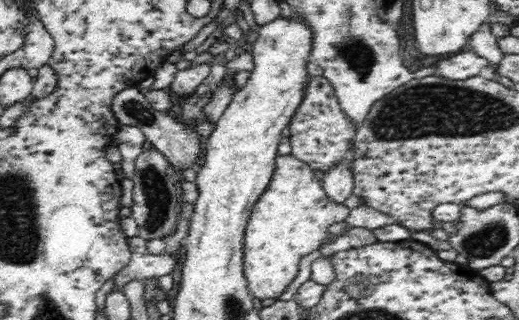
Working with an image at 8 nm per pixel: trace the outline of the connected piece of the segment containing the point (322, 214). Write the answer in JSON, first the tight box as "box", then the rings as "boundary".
{"box":[244,153,378,300],"boundary":[[[292,153],[277,156],[272,181],[254,204],[245,230],[244,274],[253,297],[270,300],[284,294],[298,274],[300,258],[310,252],[330,256],[378,242],[373,231],[360,227],[354,227],[351,232],[332,240],[333,235],[328,227],[335,222],[345,221],[350,211],[345,205],[336,204],[328,198],[323,182],[304,162]]]}

